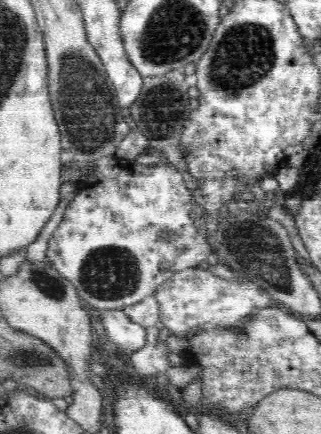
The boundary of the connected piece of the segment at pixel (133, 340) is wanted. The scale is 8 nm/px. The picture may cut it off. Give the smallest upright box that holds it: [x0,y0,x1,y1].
[100,309,150,353]

